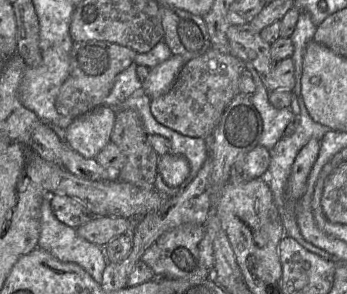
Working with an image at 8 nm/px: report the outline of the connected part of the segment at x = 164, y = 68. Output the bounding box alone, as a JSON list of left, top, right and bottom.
[142,55,186,99]

